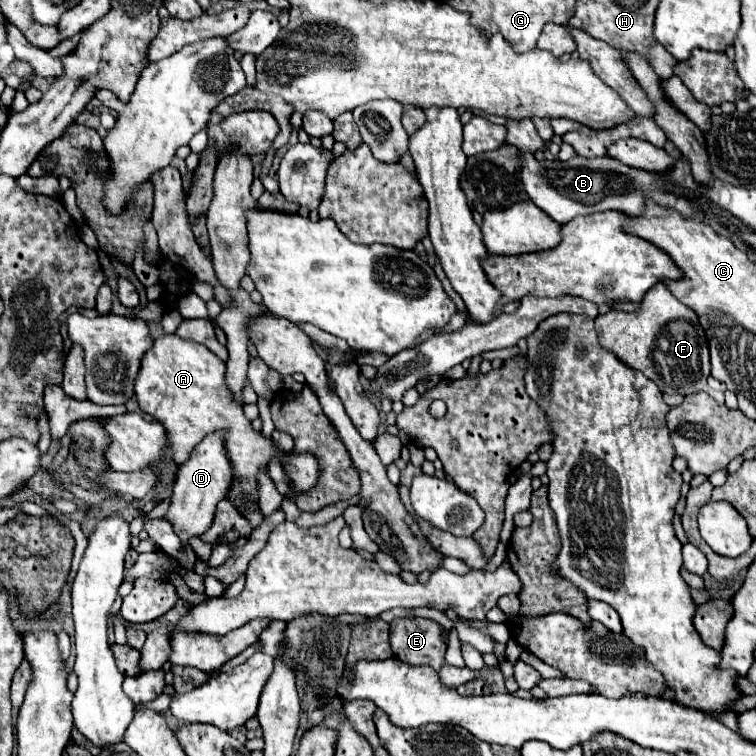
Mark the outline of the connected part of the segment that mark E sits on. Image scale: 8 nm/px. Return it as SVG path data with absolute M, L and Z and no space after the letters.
M399 619L391 623L393 653L409 665L429 665L440 671L450 634L431 619Z

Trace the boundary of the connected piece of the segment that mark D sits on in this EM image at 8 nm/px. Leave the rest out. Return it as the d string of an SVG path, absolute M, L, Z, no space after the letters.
M215 431L215 433L207 435L191 451L187 463L179 465L179 469L177 469L177 481L173 487L173 501L171 501L171 507L165 515L165 519L173 525L175 533L183 539L183 543L187 543L189 537L201 535L207 531L207 527L211 527L217 503L225 497L229 487L233 485L233 467L229 463L223 433L225 431Z

